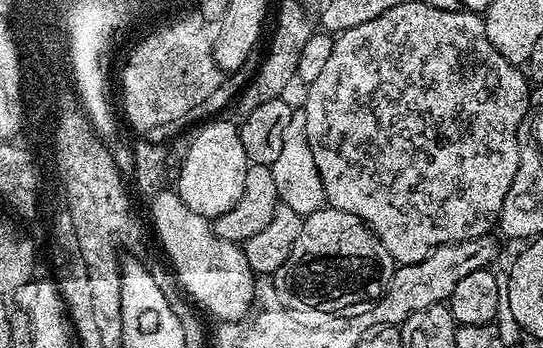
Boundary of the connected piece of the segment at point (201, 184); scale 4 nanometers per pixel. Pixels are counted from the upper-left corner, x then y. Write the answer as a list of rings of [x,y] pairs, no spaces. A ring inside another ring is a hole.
[[[225,117],[214,118],[196,128],[197,136],[190,141],[189,148],[185,151],[185,160],[181,163],[181,172],[178,173],[175,184],[183,205],[210,221],[227,213],[227,209],[231,209],[231,205],[235,205],[235,201],[243,197],[243,185],[247,181],[250,165],[247,153],[243,153],[238,124],[228,123],[221,118]]]

